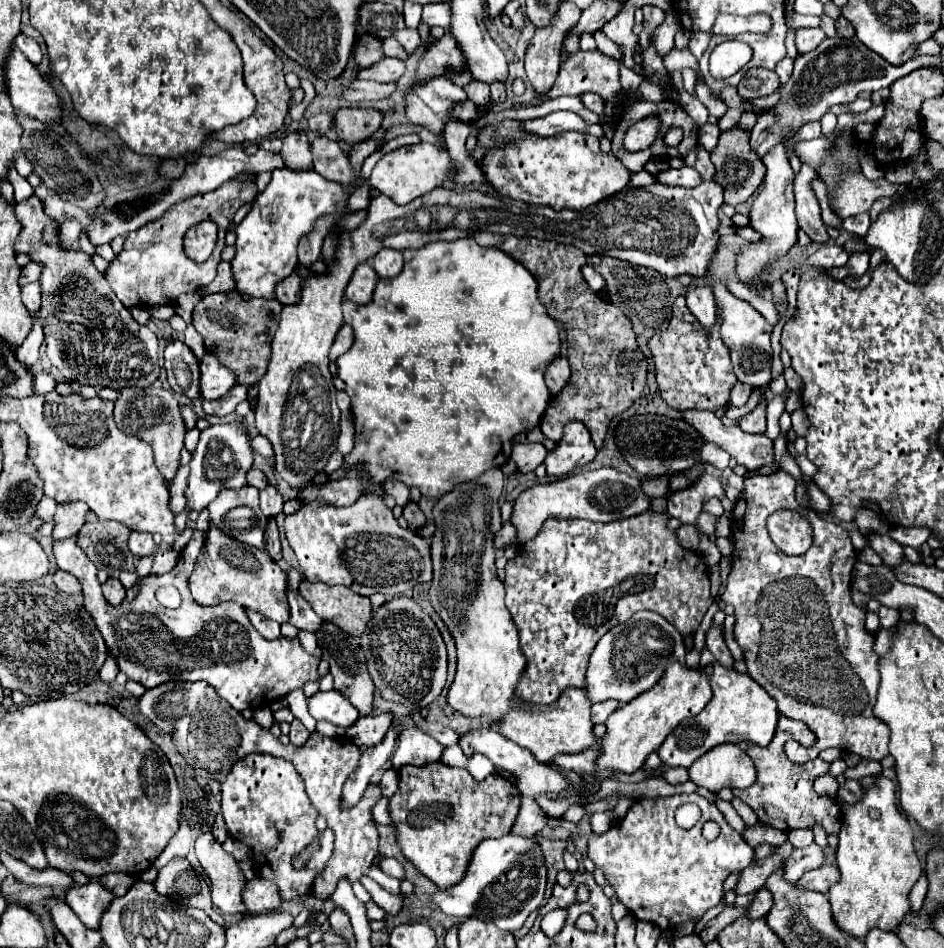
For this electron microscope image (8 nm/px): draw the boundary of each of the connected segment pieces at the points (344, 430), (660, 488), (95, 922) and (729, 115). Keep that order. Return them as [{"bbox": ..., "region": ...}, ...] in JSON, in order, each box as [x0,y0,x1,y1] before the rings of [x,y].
[{"bbox":[338,415,354,455],"region":[[[346,415],[340,417],[340,435],[338,435],[338,451],[342,455],[348,455],[354,447],[354,421]]]},{"bbox":[644,479,668,497],"region":[[[648,479],[644,483],[644,491],[650,497],[664,497],[668,491],[668,479]]]},{"bbox":[66,883,116,929],"region":[[[86,883],[80,887],[68,889],[66,903],[70,909],[88,925],[88,929],[98,929],[100,927],[100,917],[108,909],[116,895],[102,887],[100,883]]]},{"bbox":[718,109,740,131],"region":[[[728,109],[726,111],[726,115],[720,119],[720,123],[718,123],[718,127],[720,127],[720,131],[728,131],[728,129],[732,129],[732,127],[736,127],[736,123],[738,123],[738,119],[740,119],[740,111],[732,111],[732,109]]]}]

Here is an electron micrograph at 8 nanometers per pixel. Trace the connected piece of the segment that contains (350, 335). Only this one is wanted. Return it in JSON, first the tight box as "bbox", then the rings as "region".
{"bbox":[330,325,354,361],"region":[[[342,325],[342,331],[336,335],[334,345],[330,349],[330,361],[336,361],[342,353],[346,353],[354,343],[354,331],[350,325]]]}

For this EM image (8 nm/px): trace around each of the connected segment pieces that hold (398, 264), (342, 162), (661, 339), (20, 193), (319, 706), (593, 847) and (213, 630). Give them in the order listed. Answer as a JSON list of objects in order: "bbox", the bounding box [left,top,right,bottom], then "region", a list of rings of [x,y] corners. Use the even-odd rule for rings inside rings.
[{"bbox":[372,249,402,277],"region":[[[382,249],[372,259],[372,267],[378,277],[396,277],[402,271],[402,253],[396,249]]]},{"bbox":[312,137,360,185],"region":[[[318,137],[312,141],[312,159],[314,159],[314,171],[328,181],[350,185],[360,177],[360,173],[352,171],[348,157],[346,153],[342,153],[338,142],[328,137]]]},{"bbox":[650,297,738,411],"region":[[[684,297],[676,301],[670,327],[660,335],[652,337],[650,351],[656,361],[656,381],[660,387],[660,395],[670,407],[678,411],[686,409],[716,411],[718,407],[728,405],[730,387],[738,381],[730,363],[728,347],[720,339],[718,327],[714,327],[712,333],[708,335],[700,327],[700,323],[696,323],[694,315],[686,307]]]},{"bbox":[8,167,34,203],"region":[[[12,167],[12,171],[10,171],[8,181],[14,185],[14,199],[16,199],[18,203],[20,203],[20,201],[26,201],[26,199],[30,199],[30,197],[34,195],[32,185],[30,185],[24,177],[20,177],[20,175],[16,173],[16,169],[14,169],[14,167]]]},{"bbox":[308,689,360,729],"region":[[[336,689],[326,691],[326,693],[318,691],[312,699],[308,699],[308,709],[316,721],[324,719],[324,721],[330,721],[344,729],[354,725],[356,719],[360,717],[356,707],[344,695],[340,695]]]},{"bbox":[588,793,754,931],"region":[[[690,793],[638,797],[622,819],[622,827],[614,825],[606,833],[588,839],[588,857],[602,869],[618,899],[636,919],[652,921],[660,925],[662,931],[668,931],[684,921],[700,921],[708,909],[716,907],[722,899],[726,877],[746,869],[754,859],[754,849],[726,823],[712,801]],[[684,803],[696,803],[702,809],[702,819],[692,829],[680,829],[674,821],[676,809]],[[706,821],[720,825],[720,837],[714,841],[702,837],[702,825]]]},{"bbox":[52,529,320,711],"region":[[[196,529],[190,543],[182,551],[176,567],[170,573],[160,575],[160,577],[154,577],[154,575],[142,577],[134,589],[126,591],[126,601],[120,603],[118,607],[108,605],[108,601],[104,599],[100,581],[94,571],[94,563],[84,555],[84,551],[78,547],[74,537],[54,541],[52,547],[54,547],[54,559],[56,559],[58,567],[62,571],[76,575],[76,579],[80,579],[82,589],[84,589],[86,609],[94,617],[96,627],[102,633],[110,653],[116,657],[120,671],[126,673],[130,679],[140,681],[144,687],[152,689],[152,687],[158,687],[160,683],[168,683],[168,681],[200,681],[200,679],[204,679],[236,711],[244,711],[244,709],[256,709],[260,705],[268,705],[276,699],[282,699],[290,691],[302,689],[304,683],[308,683],[308,681],[320,681],[320,675],[318,675],[320,659],[308,655],[302,649],[298,639],[290,641],[286,637],[278,637],[274,641],[268,641],[268,639],[260,637],[260,633],[252,627],[252,623],[246,615],[246,609],[238,603],[220,603],[216,607],[202,607],[192,599],[192,595],[188,591],[188,575],[192,573],[192,567],[200,555],[202,545],[204,545],[204,533]],[[162,585],[174,585],[182,593],[182,605],[178,609],[166,609],[156,601],[154,593]]]}]

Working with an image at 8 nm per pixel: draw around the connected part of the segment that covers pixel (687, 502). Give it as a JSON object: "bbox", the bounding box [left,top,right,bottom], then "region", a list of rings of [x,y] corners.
{"bbox":[670,475,734,523],"region":[[[702,475],[700,483],[696,483],[692,489],[678,491],[670,497],[670,515],[682,523],[694,523],[702,511],[702,503],[710,497],[717,497],[725,512],[732,512],[734,504],[727,498],[720,481],[712,475]]]}

